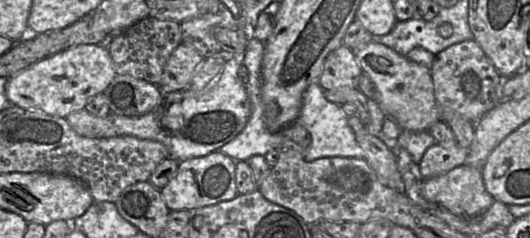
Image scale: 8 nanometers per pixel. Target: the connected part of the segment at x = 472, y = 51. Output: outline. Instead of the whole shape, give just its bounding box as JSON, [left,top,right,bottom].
[430,38,504,124]

